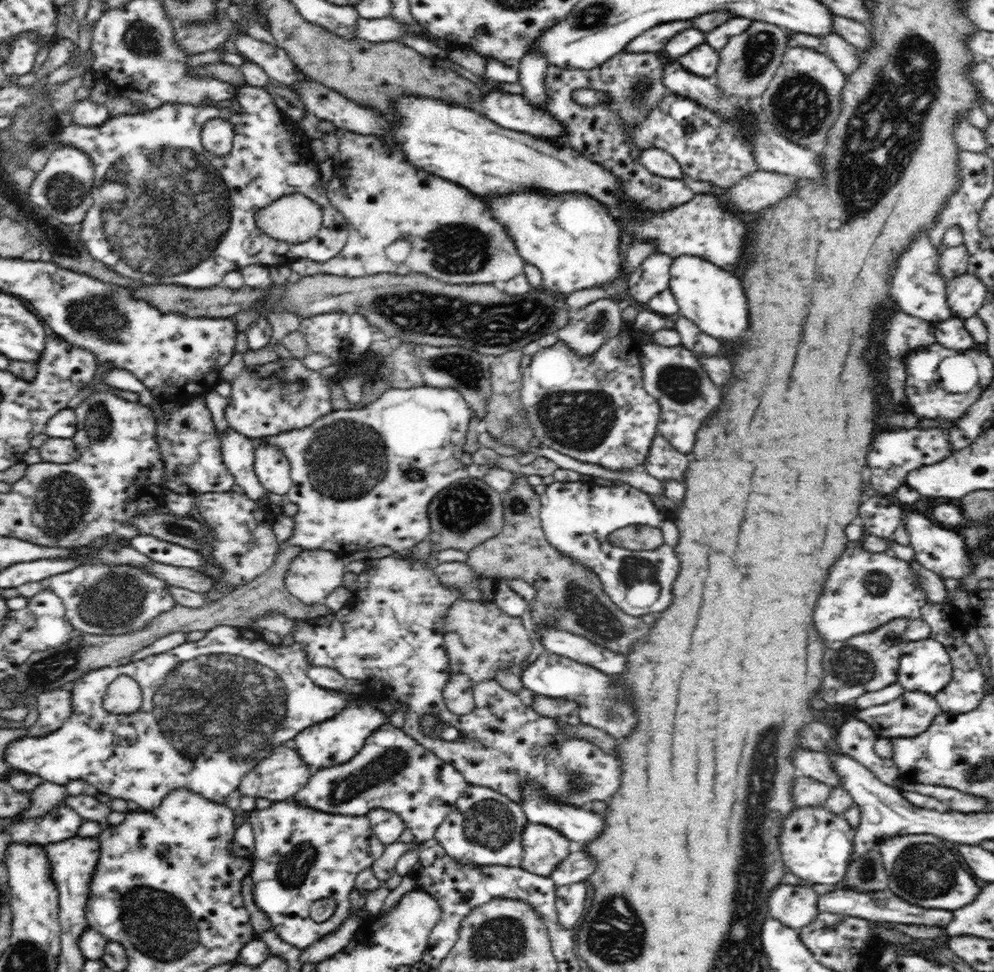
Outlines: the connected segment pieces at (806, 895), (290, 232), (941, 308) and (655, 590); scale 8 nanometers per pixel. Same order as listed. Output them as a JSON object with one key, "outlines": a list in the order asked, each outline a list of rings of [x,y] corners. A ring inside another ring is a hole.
{"outlines":[[[[780,884],[770,896],[770,914],[789,928],[800,930],[809,928],[820,914],[818,909],[819,895],[811,885]]],[[[300,193],[280,197],[256,212],[257,227],[274,240],[302,244],[315,237],[323,223],[322,208]]],[[[928,230],[926,234],[920,234],[912,248],[908,252],[904,252],[904,256],[900,258],[900,264],[894,272],[892,278],[892,300],[896,302],[896,306],[900,306],[900,310],[904,310],[910,316],[916,316],[931,323],[939,323],[952,317],[952,309],[946,301],[946,279],[940,275],[940,267],[938,267],[938,258],[940,258],[941,250],[930,242]]],[[[554,482],[539,496],[539,501],[539,517],[548,542],[565,556],[594,571],[606,594],[622,611],[640,617],[662,612],[670,604],[672,584],[680,570],[680,562],[674,554],[678,528],[656,508],[650,495],[625,483],[608,488],[595,484],[588,486],[583,482]],[[634,524],[659,528],[666,534],[664,546],[636,552],[616,547],[609,541],[610,534],[615,530]]]]}

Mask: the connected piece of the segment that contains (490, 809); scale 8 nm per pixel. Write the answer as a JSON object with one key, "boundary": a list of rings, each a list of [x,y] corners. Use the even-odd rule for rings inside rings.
{"boundary":[[[469,784],[436,829],[435,839],[458,864],[520,867],[524,852],[522,832],[526,824],[527,816],[516,801],[496,789]]]}

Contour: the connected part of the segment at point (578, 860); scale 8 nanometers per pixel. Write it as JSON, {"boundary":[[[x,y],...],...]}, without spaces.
{"boundary":[[[576,851],[570,853],[556,868],[549,874],[556,886],[566,886],[579,882],[586,882],[586,878],[596,870],[596,862],[588,856],[588,853]]]}

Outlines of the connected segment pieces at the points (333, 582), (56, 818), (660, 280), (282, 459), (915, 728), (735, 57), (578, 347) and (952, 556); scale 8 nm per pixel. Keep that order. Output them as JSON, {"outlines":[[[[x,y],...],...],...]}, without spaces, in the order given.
{"outlines":[[[[303,550],[290,564],[284,583],[305,605],[317,606],[344,580],[343,558],[326,550]]],[[[60,804],[47,815],[12,821],[3,832],[11,842],[45,845],[75,837],[82,821],[75,810]]],[[[660,251],[650,254],[644,262],[630,274],[627,292],[638,303],[646,304],[651,298],[669,289],[669,268],[673,261]]],[[[257,444],[254,448],[254,472],[262,487],[271,493],[283,495],[286,499],[287,494],[293,484],[291,480],[290,464],[288,458],[272,444]]],[[[905,691],[900,698],[858,712],[856,719],[868,723],[878,739],[913,737],[924,732],[938,712],[942,712],[934,696],[919,691]]],[[[752,21],[744,32],[732,36],[724,48],[720,49],[720,62],[714,75],[719,82],[718,88],[737,100],[760,96],[768,88],[778,66],[782,64],[788,47],[786,29],[766,22]]],[[[612,299],[597,300],[572,312],[568,324],[555,335],[566,341],[576,355],[591,355],[610,337],[619,335],[624,323],[622,311]]],[[[902,510],[902,524],[909,532],[911,548],[915,551],[915,560],[926,570],[936,573],[940,578],[966,578],[974,572],[974,562],[966,552],[964,537],[956,530],[942,528],[936,522],[916,511]]]]}

